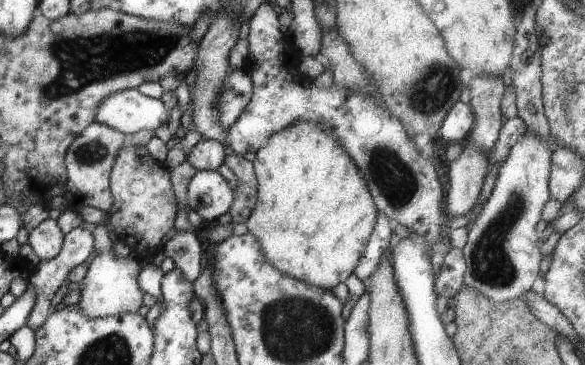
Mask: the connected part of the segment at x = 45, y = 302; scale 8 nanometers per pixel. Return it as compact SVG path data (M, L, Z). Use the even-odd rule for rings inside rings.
M79 225L69 231L69 233L64 234L61 251L59 251L54 258L45 262L39 261L39 263L34 266L33 273L31 273L31 275L26 275L27 283L31 283L33 289L35 289L35 305L33 305L31 311L29 311L29 315L27 315L27 319L25 320L25 326L29 327L31 331L35 331L35 329L37 329L37 327L47 319L52 307L50 299L53 297L53 293L59 289L61 281L67 279L67 273L69 273L75 265L83 263L83 261L87 259L87 255L89 255L93 250L92 234L85 229L82 229L81 225Z

